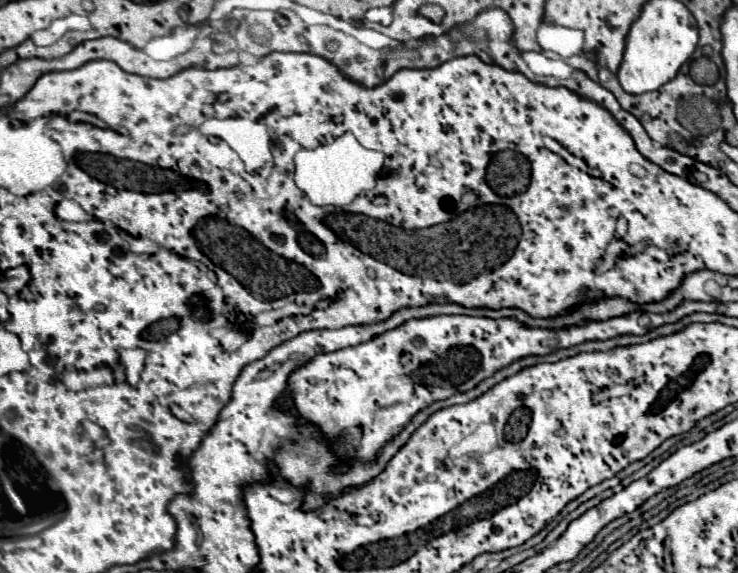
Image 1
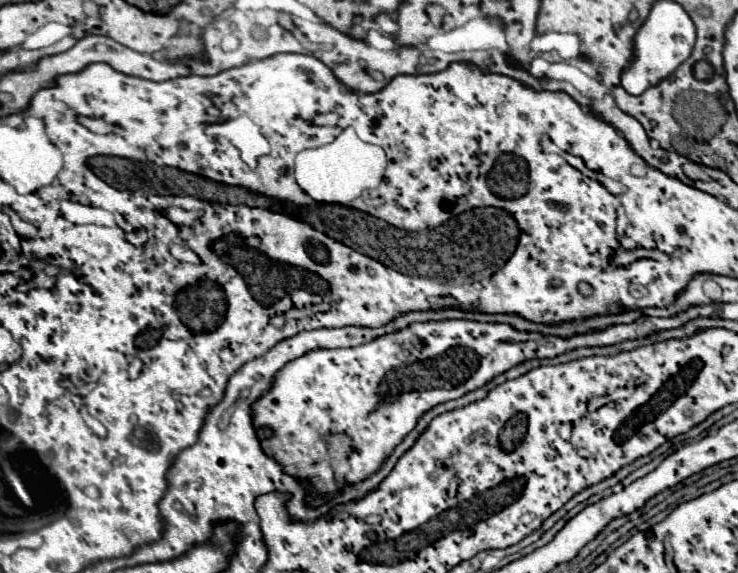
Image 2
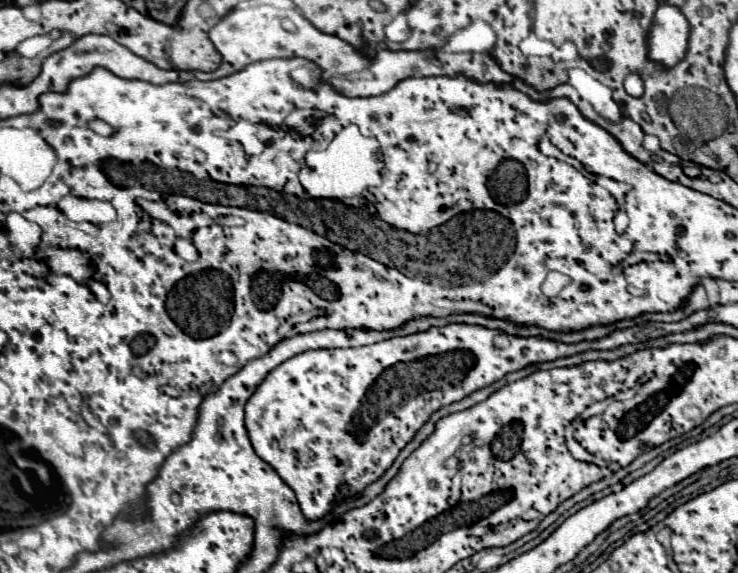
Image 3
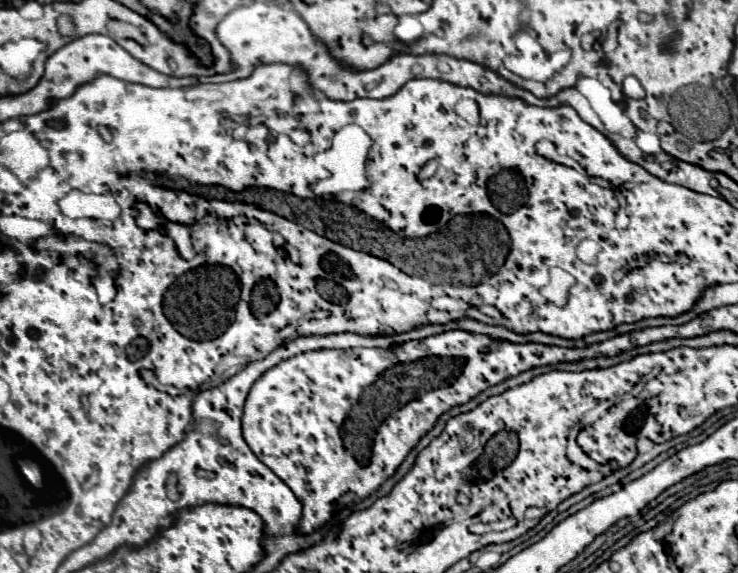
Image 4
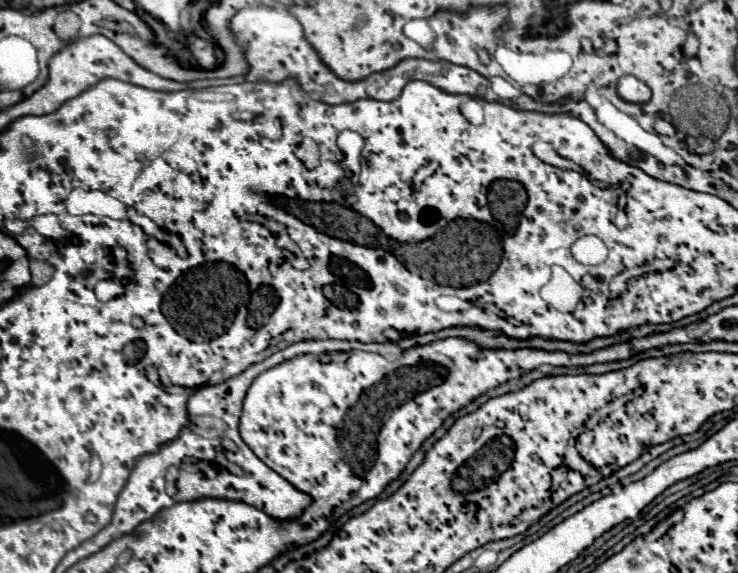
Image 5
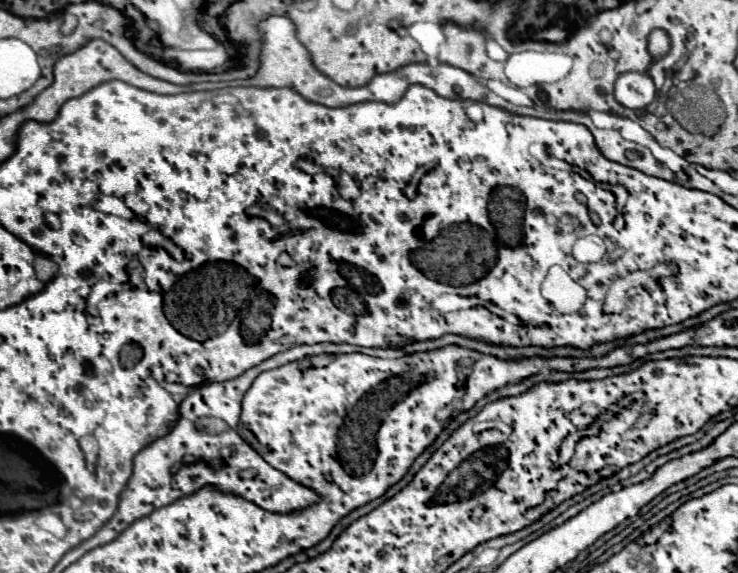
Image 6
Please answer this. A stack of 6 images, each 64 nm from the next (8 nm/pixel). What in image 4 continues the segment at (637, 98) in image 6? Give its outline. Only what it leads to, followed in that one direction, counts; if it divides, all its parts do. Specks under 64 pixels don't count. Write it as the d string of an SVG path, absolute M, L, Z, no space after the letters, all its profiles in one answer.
M628 76L628 78L624 80L622 90L624 90L624 94L626 94L628 98L644 98L644 88L642 88L642 84L638 82L638 78L634 78L634 76Z

